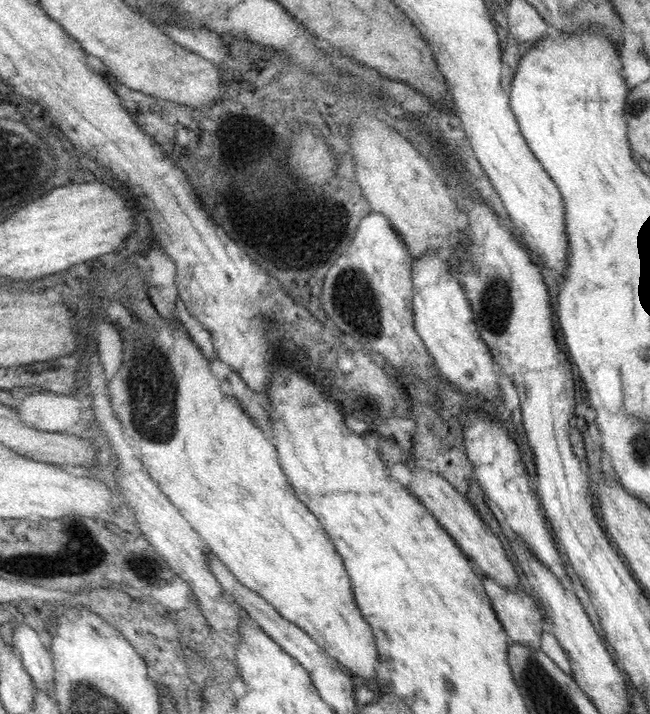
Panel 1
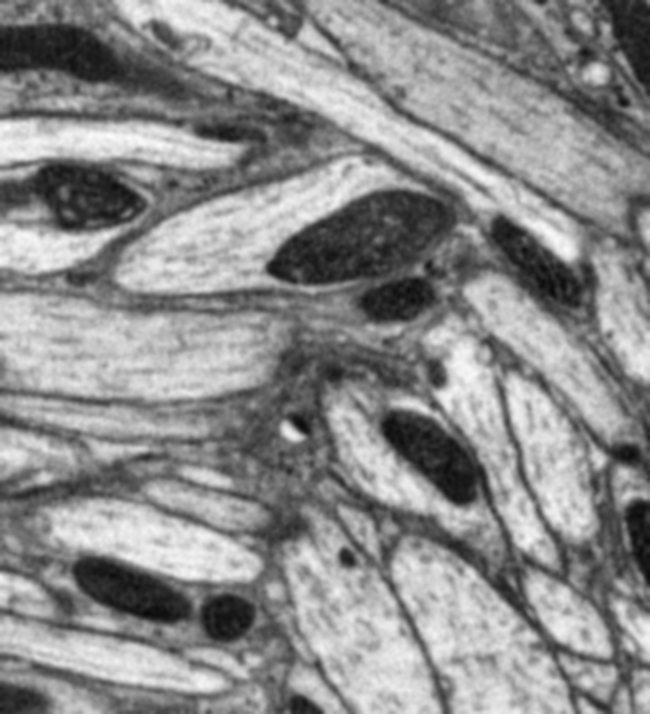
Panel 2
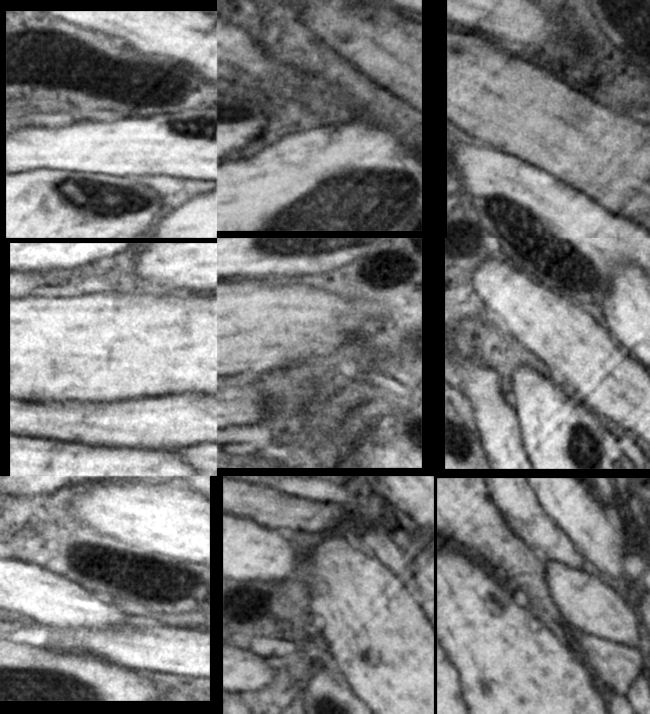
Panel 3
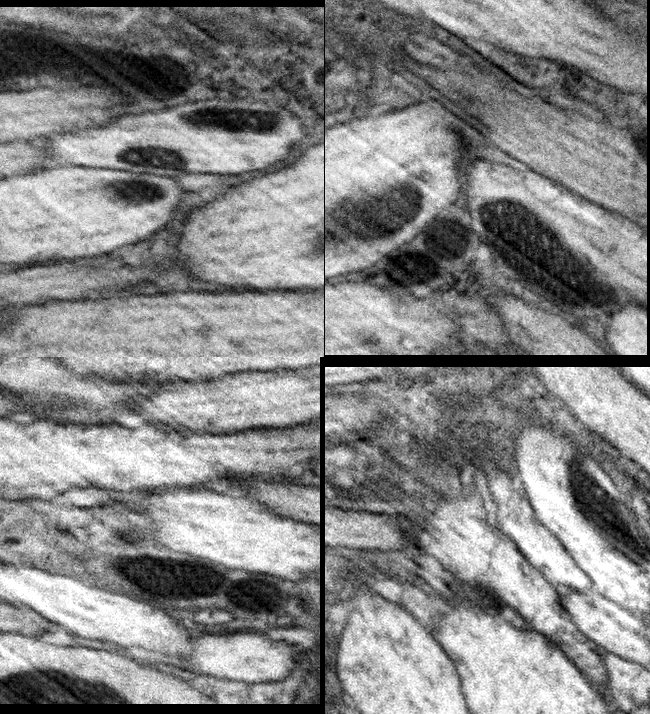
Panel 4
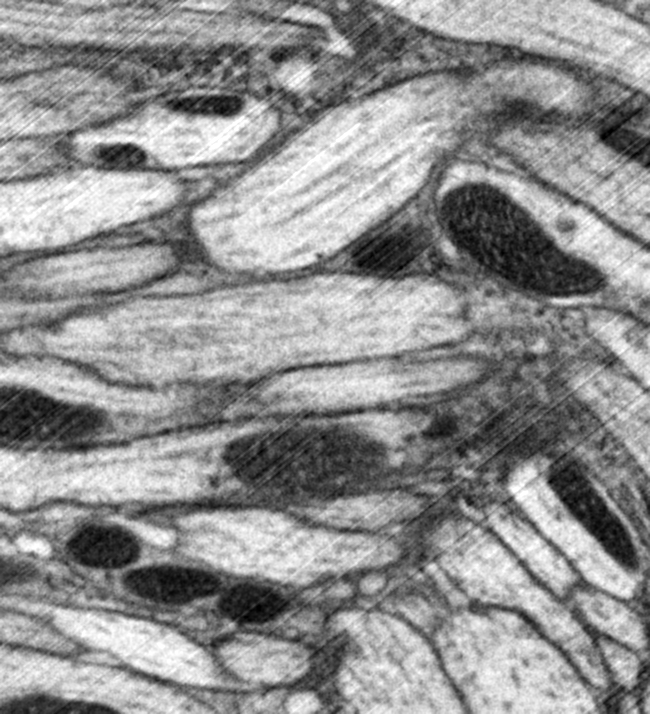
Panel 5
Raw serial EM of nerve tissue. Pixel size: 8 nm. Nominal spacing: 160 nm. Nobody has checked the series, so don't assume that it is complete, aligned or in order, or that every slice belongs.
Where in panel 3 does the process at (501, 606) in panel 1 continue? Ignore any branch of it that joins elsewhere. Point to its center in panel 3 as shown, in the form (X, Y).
(618, 666)

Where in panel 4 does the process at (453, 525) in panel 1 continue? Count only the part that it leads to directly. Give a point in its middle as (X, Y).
(607, 624)

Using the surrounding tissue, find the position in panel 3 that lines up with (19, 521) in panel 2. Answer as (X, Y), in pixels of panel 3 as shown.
(4, 509)

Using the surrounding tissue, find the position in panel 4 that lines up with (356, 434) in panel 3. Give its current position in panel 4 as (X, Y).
(367, 451)

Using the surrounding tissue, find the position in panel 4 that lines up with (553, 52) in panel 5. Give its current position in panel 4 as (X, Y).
(605, 68)

